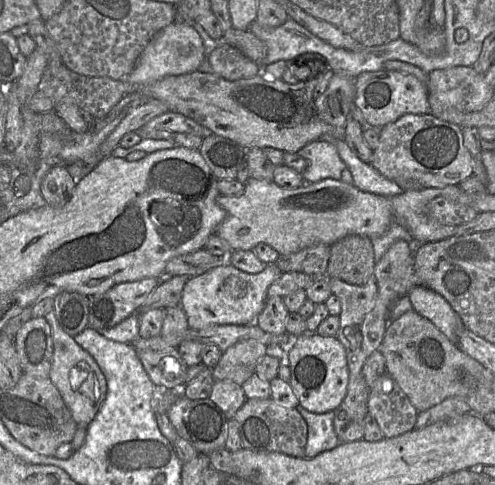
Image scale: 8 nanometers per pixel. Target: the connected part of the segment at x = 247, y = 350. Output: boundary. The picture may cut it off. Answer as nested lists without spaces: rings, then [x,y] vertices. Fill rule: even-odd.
[[[255,339],[241,340],[230,346],[213,368],[214,381],[229,380],[240,386],[254,373],[267,346]]]

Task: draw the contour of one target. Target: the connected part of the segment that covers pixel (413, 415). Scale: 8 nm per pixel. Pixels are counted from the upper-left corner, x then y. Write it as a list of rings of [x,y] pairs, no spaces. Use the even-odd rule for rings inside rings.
[[[387,372],[370,389],[368,410],[384,438],[393,438],[416,428],[418,410]]]

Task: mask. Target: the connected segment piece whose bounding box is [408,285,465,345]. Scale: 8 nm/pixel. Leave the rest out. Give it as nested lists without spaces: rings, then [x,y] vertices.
[[[423,285],[413,287],[408,296],[413,310],[431,321],[452,343],[457,345],[458,337],[465,326],[446,299]]]

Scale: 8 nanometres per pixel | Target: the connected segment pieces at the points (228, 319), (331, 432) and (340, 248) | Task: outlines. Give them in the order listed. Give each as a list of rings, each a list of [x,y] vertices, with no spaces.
[[[224,262],[205,273],[190,278],[184,285],[181,296],[181,307],[186,313],[189,328],[201,330],[212,325],[257,325],[257,318],[263,311],[267,301],[268,288],[282,275],[275,263],[256,274],[244,272],[230,263]]]
[[[300,404],[297,410],[308,425],[305,457],[311,459],[318,454],[336,448],[340,441],[334,429],[335,412],[313,413]]]
[[[349,235],[331,246],[327,276],[362,285],[372,275],[375,265],[372,239],[364,235]]]

